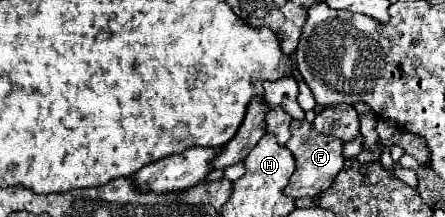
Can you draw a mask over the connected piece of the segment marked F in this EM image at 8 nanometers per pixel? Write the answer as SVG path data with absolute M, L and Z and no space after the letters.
M305 119L293 121L291 123L291 139L287 141L287 149L293 153L297 167L295 167L295 173L291 175L289 185L285 187L285 193L293 199L299 199L299 197L305 197L305 195L321 195L321 191L329 189L333 179L337 177L337 173L341 171L343 161L345 161L343 145L345 143L341 139L317 133L313 129L313 125L307 123Z

